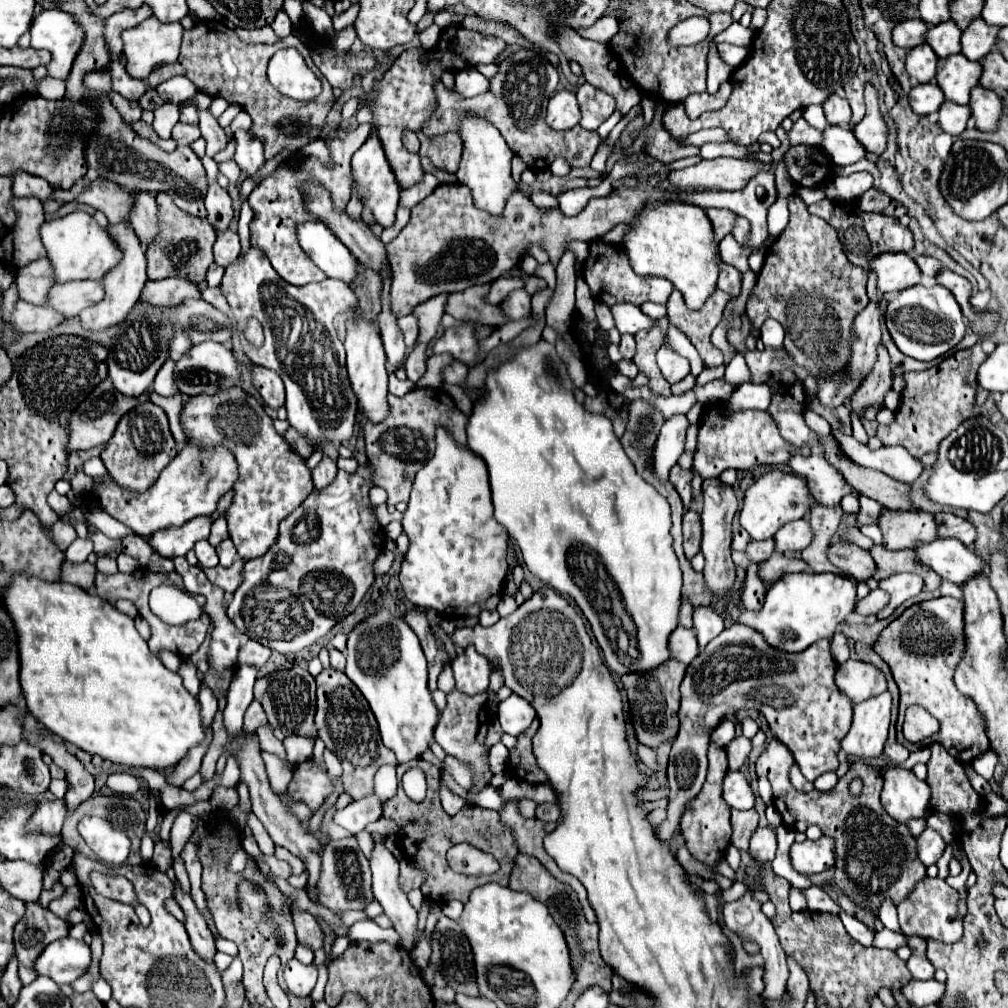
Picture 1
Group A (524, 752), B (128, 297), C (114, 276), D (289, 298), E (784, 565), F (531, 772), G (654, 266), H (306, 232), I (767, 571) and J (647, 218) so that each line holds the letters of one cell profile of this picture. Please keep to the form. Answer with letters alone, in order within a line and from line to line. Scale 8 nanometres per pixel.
A F
B C
D
E I
G J
H

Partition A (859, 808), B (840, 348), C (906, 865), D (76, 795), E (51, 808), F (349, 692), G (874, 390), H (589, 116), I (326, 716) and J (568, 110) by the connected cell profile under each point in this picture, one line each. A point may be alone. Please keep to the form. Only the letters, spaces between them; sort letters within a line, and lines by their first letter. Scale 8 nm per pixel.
A C
B
D
E
F I
G
H
J

